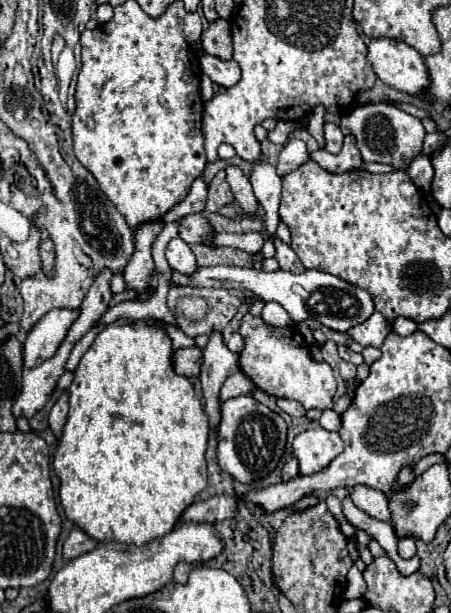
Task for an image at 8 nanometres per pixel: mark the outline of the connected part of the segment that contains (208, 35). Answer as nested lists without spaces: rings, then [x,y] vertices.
[[[225,19],[211,21],[209,27],[201,35],[201,47],[205,53],[211,53],[221,59],[231,59],[233,43],[231,43],[229,23]]]

